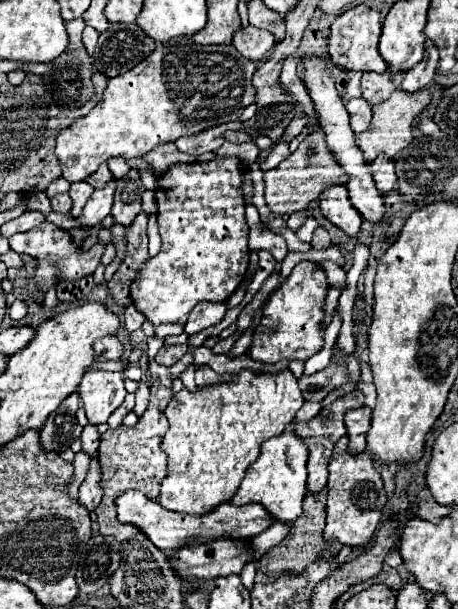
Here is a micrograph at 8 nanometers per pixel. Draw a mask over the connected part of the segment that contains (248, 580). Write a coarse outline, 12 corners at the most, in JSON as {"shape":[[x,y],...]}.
{"shape":[[246,564],[240,574],[242,584],[246,590],[252,590],[256,564]]}

